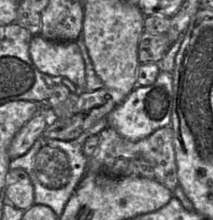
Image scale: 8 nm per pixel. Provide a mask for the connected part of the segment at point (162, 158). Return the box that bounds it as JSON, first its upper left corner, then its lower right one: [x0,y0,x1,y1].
[86,126,179,192]

